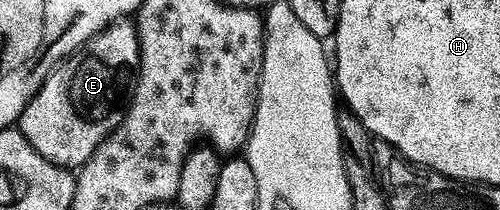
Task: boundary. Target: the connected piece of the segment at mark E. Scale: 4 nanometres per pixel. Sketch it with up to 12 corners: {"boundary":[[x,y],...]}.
{"boundary":[[123,18],[60,61],[18,131],[79,169],[119,128],[140,77]]}

